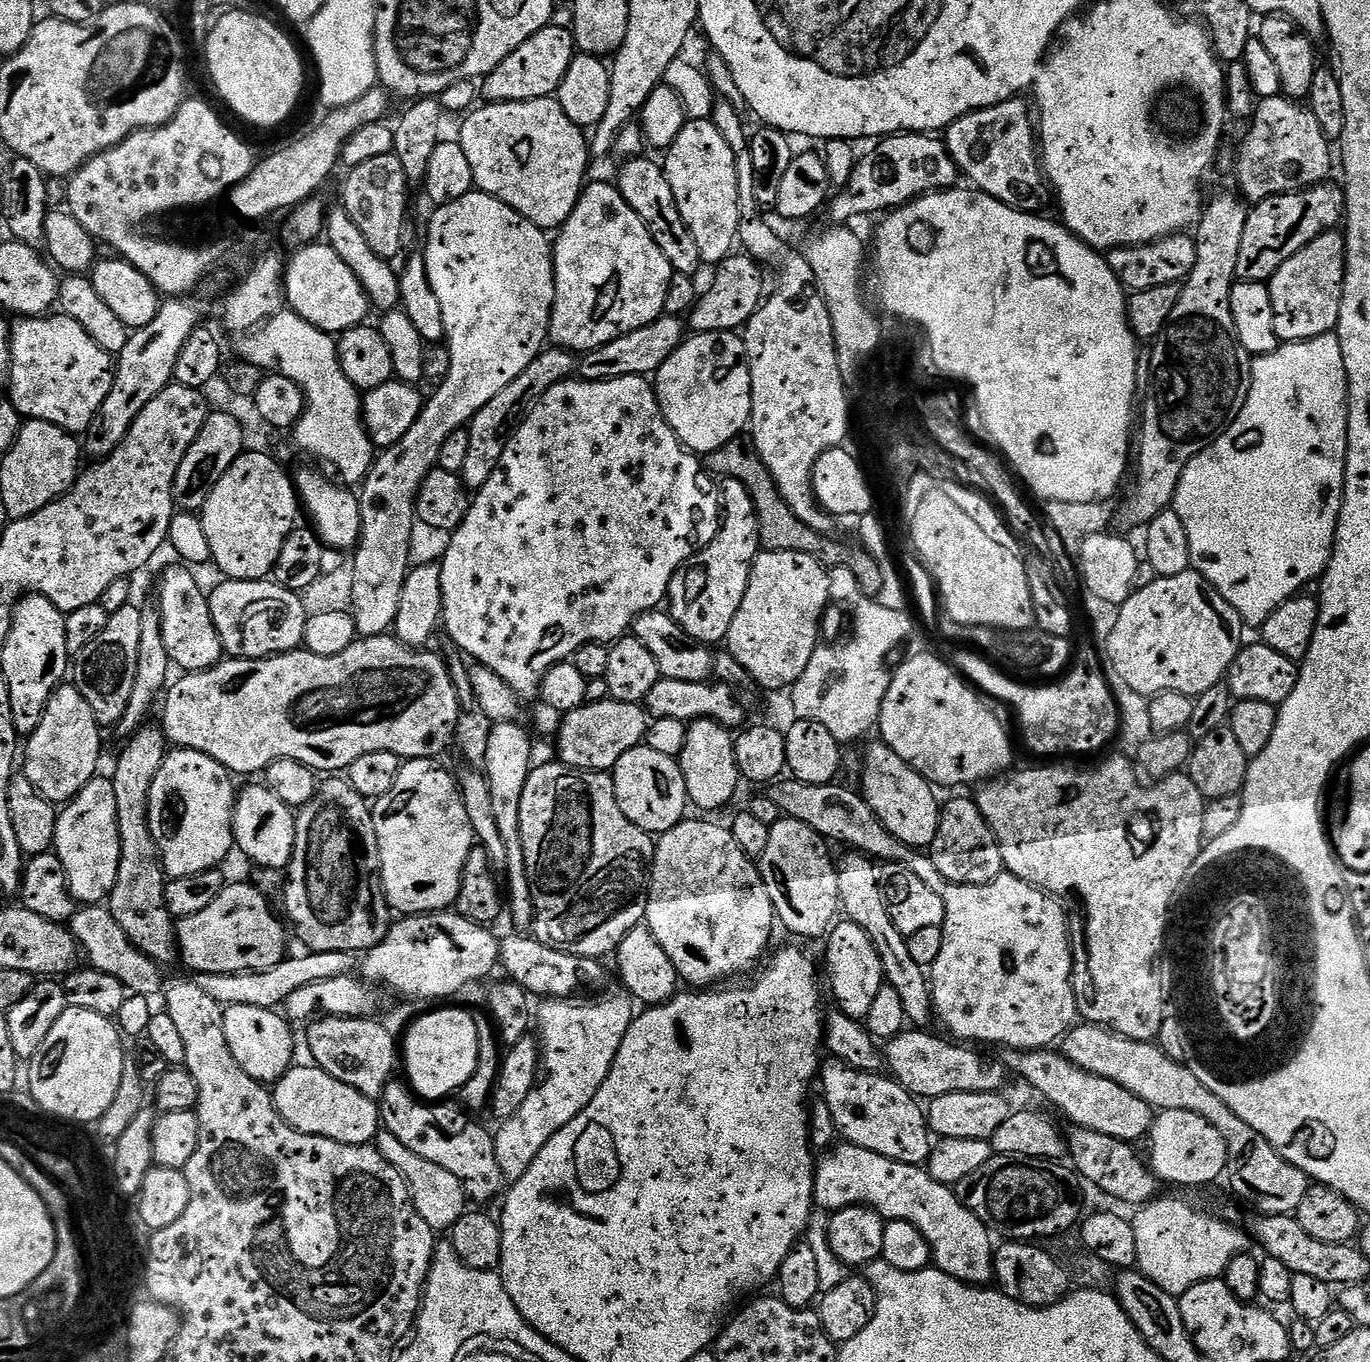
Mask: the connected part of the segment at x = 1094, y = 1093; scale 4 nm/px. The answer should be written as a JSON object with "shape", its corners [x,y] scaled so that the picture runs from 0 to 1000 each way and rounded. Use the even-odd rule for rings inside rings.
{"shape":[[[731,769],[728,778],[738,789],[739,787],[745,790],[764,810],[769,811],[782,827],[794,828],[797,831],[821,838],[834,838],[837,835],[841,830],[842,822],[841,811],[834,809],[831,803],[825,803],[825,800],[816,797],[816,794],[810,794],[810,791],[801,791],[801,789],[785,784],[773,772],[768,772],[764,769],[756,772]]]}

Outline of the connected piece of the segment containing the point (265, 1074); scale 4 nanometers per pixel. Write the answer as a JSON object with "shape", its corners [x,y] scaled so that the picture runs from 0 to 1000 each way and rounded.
{"shape":[[[168,738],[164,740],[164,758],[165,768],[171,774],[171,780],[177,783],[182,791],[193,797],[201,797],[210,785],[214,783],[213,755],[214,753],[204,742],[188,739]]]}

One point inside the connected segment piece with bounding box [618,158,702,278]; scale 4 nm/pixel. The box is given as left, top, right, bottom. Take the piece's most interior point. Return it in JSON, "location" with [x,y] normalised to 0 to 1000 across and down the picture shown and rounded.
{"location":[469,134]}

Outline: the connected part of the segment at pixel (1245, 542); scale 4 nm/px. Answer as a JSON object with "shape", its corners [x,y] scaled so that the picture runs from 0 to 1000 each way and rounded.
{"shape":[[[970,245],[968,247],[961,247],[958,250],[945,250],[942,251],[935,252],[933,255],[931,255],[929,258],[925,258],[923,261],[916,262],[913,265],[914,267],[914,280],[910,280],[909,282],[909,290],[907,291],[907,296],[904,297],[904,302],[901,303],[901,308],[891,316],[891,318],[888,318],[885,319],[883,322],[877,322],[877,323],[873,323],[869,325],[868,328],[866,328],[866,331],[864,332],[863,338],[864,341],[862,343],[862,347],[861,349],[861,354],[858,357],[858,360],[855,363],[855,369],[854,373],[858,376],[859,379],[861,379],[864,388],[865,389],[865,392],[866,394],[866,401],[867,401],[867,413],[868,415],[872,419],[875,420],[877,423],[879,424],[880,426],[882,427],[882,429],[887,432],[888,436],[894,441],[900,448],[901,448],[903,453],[906,456],[909,455],[911,458],[915,458],[915,460],[919,460],[924,457],[924,454],[927,454],[927,451],[930,449],[932,445],[935,443],[939,440],[941,440],[947,435],[950,434],[949,432],[951,429],[955,429],[958,425],[960,427],[961,424],[966,424],[966,417],[969,415],[969,410],[972,408],[972,405],[972,398],[975,392],[975,380],[978,374],[978,369],[980,366],[980,362],[981,360],[981,333],[982,331],[982,324],[984,322],[984,278],[981,277],[981,267],[980,266],[978,252],[977,251],[977,248],[974,245]]]}

